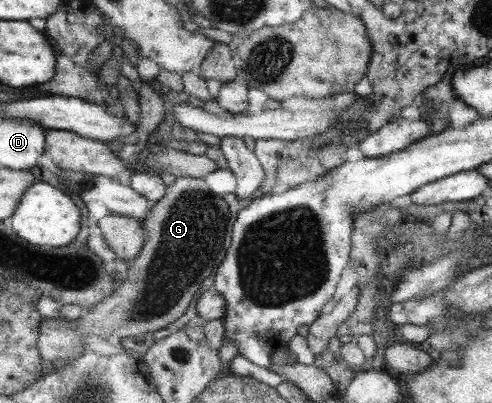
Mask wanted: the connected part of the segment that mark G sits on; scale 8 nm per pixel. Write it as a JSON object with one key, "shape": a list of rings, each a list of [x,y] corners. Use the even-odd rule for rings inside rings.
{"shape":[[[177,178],[173,184],[166,186],[165,195],[153,204],[147,217],[142,220],[142,224],[148,230],[148,240],[145,242],[144,251],[130,263],[125,283],[113,289],[109,298],[103,299],[75,321],[67,321],[61,317],[42,320],[39,350],[46,367],[63,368],[83,355],[83,351],[88,347],[85,338],[89,334],[96,334],[115,346],[127,337],[137,337],[147,332],[154,333],[165,329],[170,323],[185,315],[192,306],[191,301],[195,299],[197,291],[201,289],[201,283],[219,267],[217,255],[223,247],[223,239],[227,233],[229,208],[221,196],[205,187],[204,179]]]}

